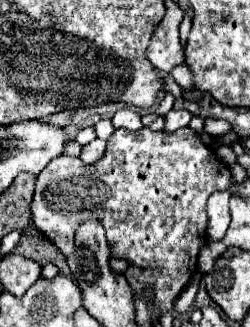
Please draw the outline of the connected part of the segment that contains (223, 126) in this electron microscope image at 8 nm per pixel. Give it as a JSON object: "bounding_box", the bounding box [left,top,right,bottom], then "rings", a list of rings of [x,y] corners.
{"bounding_box":[204,119,232,136],"rings":[[[204,119],[204,132],[211,136],[220,136],[223,134],[230,133],[232,131],[232,126],[227,121],[222,119]]]}

